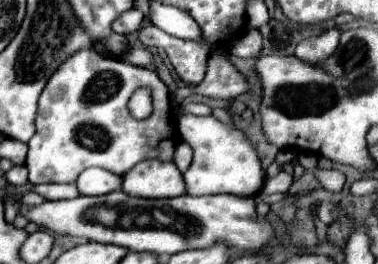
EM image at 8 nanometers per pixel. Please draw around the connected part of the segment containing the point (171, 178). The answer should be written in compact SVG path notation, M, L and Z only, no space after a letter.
M144 160L122 176L122 190L128 192L128 196L182 196L184 178L174 164L160 160Z

